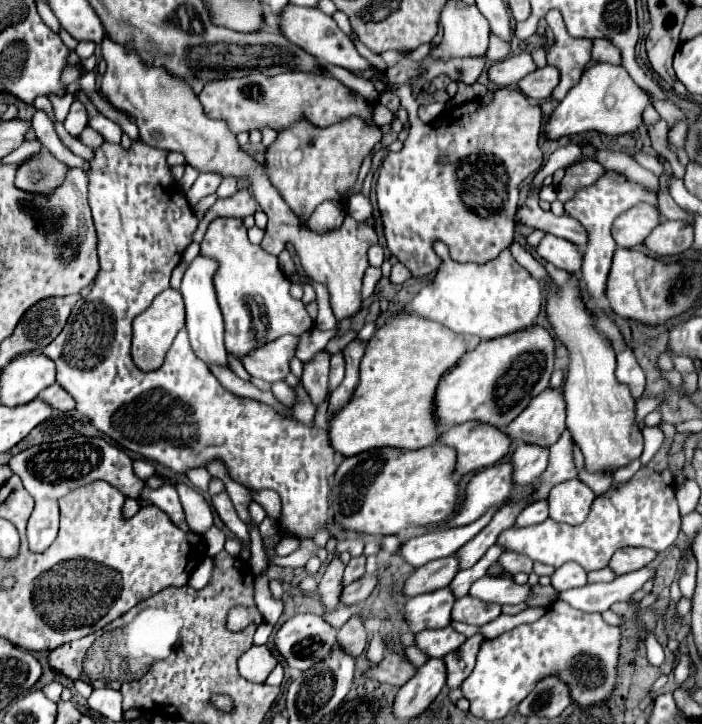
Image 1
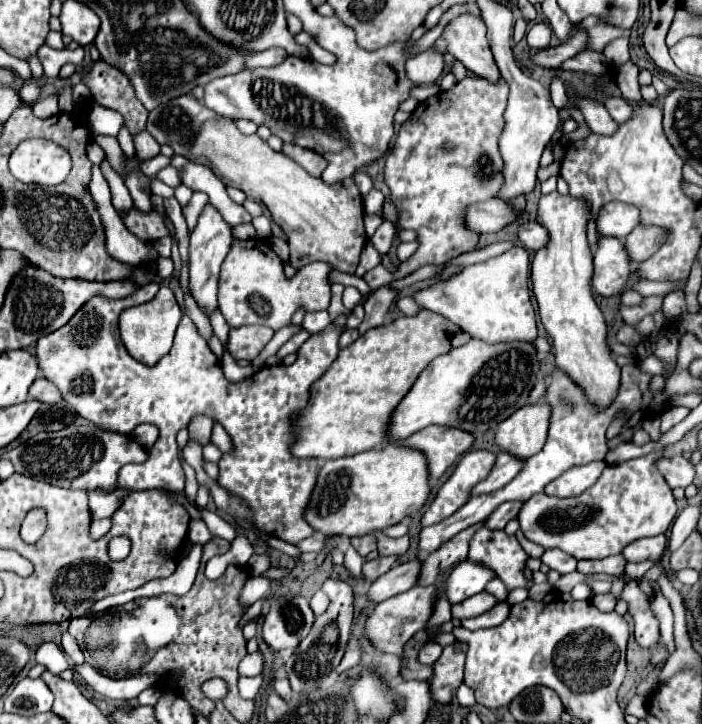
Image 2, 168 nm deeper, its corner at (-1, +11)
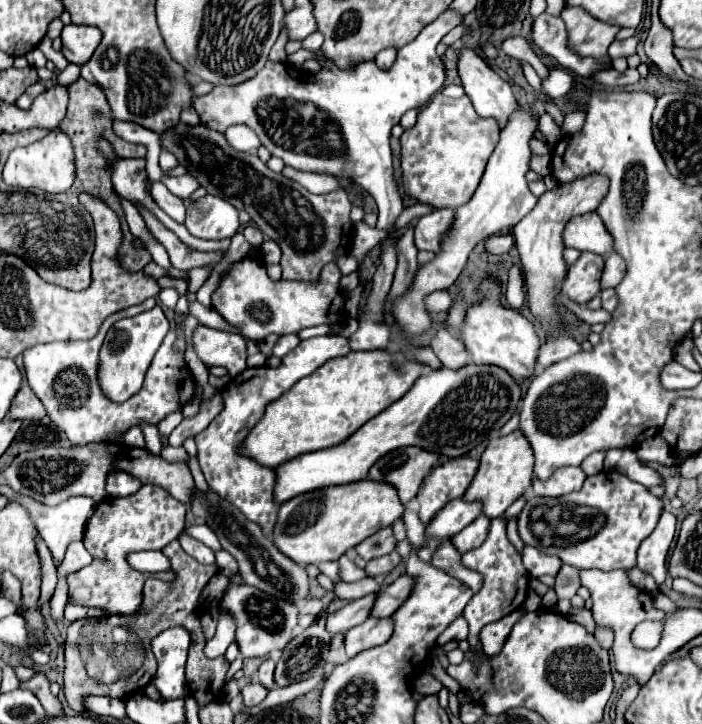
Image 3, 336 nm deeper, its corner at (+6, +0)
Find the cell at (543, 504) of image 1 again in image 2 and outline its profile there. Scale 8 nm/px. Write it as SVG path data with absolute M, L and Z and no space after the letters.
M507 501L507 503L499 505L499 507L491 513L491 517L487 517L485 527L489 527L489 529L503 529L509 519L513 519L513 517L519 515L521 505L523 505L523 503L519 503L519 501Z

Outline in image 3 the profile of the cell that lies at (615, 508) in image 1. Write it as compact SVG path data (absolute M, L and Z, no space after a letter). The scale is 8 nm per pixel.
M602 470L594 476L588 476L584 488L580 492L572 492L560 498L540 498L530 496L522 512L518 514L518 534L526 546L534 546L548 556L558 556L564 564L574 568L596 568L596 570L616 570L616 568L634 568L636 566L636 550L656 528L660 516L664 512L664 504L656 498L648 488L638 482L632 482L628 476Z

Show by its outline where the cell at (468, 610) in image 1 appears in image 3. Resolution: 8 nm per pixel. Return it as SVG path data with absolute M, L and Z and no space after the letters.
M460 616L460 618L456 618L456 620L438 636L438 644L442 646L442 644L448 642L448 640L462 640L462 638L466 638L466 636L468 636L468 624L466 624L466 618Z

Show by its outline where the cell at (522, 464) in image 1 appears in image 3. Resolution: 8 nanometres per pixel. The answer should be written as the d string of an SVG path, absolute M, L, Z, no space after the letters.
M462 496L458 500L448 502L442 508L442 512L438 512L436 520L432 520L432 524L426 526L426 534L436 536L436 538L454 536L480 514L482 514L482 504L476 500L472 500L472 502L464 500L464 496Z

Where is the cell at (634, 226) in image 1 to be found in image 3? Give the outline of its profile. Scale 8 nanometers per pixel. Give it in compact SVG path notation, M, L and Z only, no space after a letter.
M598 212L572 218L572 222L564 228L564 244L580 252L594 252L602 256L614 250L614 238L600 220Z

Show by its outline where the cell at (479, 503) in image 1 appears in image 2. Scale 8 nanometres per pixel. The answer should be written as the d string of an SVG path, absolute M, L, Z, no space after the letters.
M467 451L455 465L451 477L439 487L429 509L423 513L423 525L435 525L453 515L469 499L471 489L487 477L495 463L491 451Z

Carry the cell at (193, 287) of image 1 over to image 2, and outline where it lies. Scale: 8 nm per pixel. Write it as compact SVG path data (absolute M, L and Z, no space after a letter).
M207 203L197 219L197 225L195 225L189 241L191 241L191 245L189 245L189 289L191 289L191 295L195 297L195 301L213 313L217 309L219 267L221 267L223 259L227 257L231 243L233 243L231 225L227 221L223 221L221 213L211 203Z

